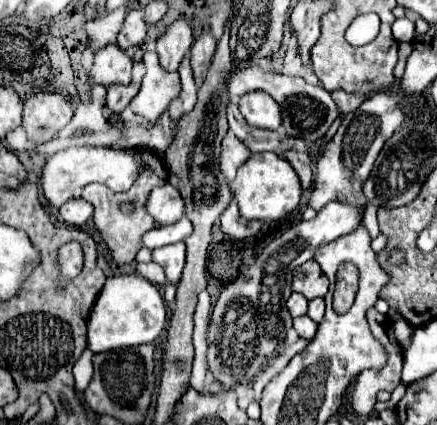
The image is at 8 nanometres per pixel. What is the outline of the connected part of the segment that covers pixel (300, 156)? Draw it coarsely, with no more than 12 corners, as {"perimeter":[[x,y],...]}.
{"perimeter":[[288,150],[304,190],[312,186],[310,156],[304,150]]}

